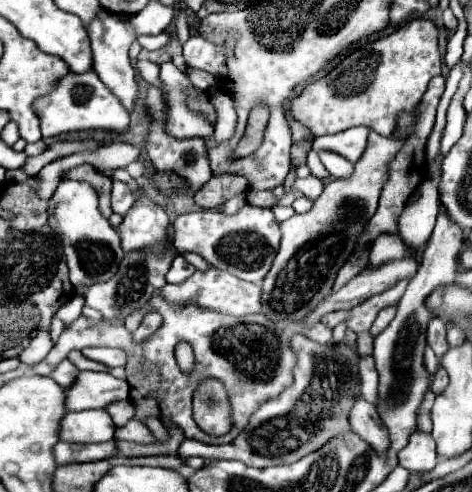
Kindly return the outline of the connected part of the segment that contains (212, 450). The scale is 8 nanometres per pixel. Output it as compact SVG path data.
M293 335L291 347L297 353L297 365L293 369L293 385L279 397L265 401L259 411L249 419L247 429L231 445L207 445L201 441L185 439L179 447L181 457L197 455L203 459L227 459L241 461L249 467L275 467L283 463L295 463L303 455L317 451L323 443L329 443L335 435L351 431L347 423L347 411L355 403L355 395L361 387L359 355L345 343L321 345L305 335Z

